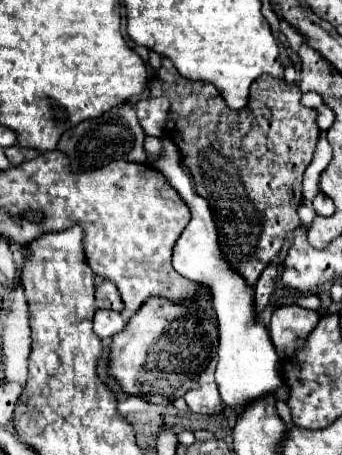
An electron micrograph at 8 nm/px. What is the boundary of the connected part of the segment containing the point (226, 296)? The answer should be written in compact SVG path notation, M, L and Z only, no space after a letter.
M162 137L162 155L148 161L152 167L156 167L168 183L178 191L178 195L184 199L188 205L192 219L182 231L180 239L174 245L174 269L190 279L204 283L212 289L214 295L214 311L218 315L218 325L220 325L220 345L218 345L218 367L216 367L216 383L220 389L222 401L236 409L242 411L250 401L268 395L270 391L276 391L280 387L280 377L276 373L276 361L278 355L274 351L274 345L270 341L270 335L264 325L256 321L254 315L254 293L244 285L244 279L240 273L232 273L230 265L224 265L224 257L220 257L220 247L218 247L218 233L216 225L210 215L210 205L204 197L200 197L194 187L190 177L180 165L180 153L178 147Z

